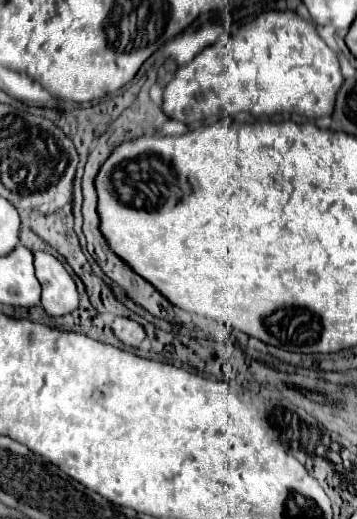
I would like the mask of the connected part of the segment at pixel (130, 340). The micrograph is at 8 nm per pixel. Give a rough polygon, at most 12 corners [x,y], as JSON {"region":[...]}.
{"region":[[115,317],[111,327],[117,339],[137,347],[143,327],[127,317]]}

